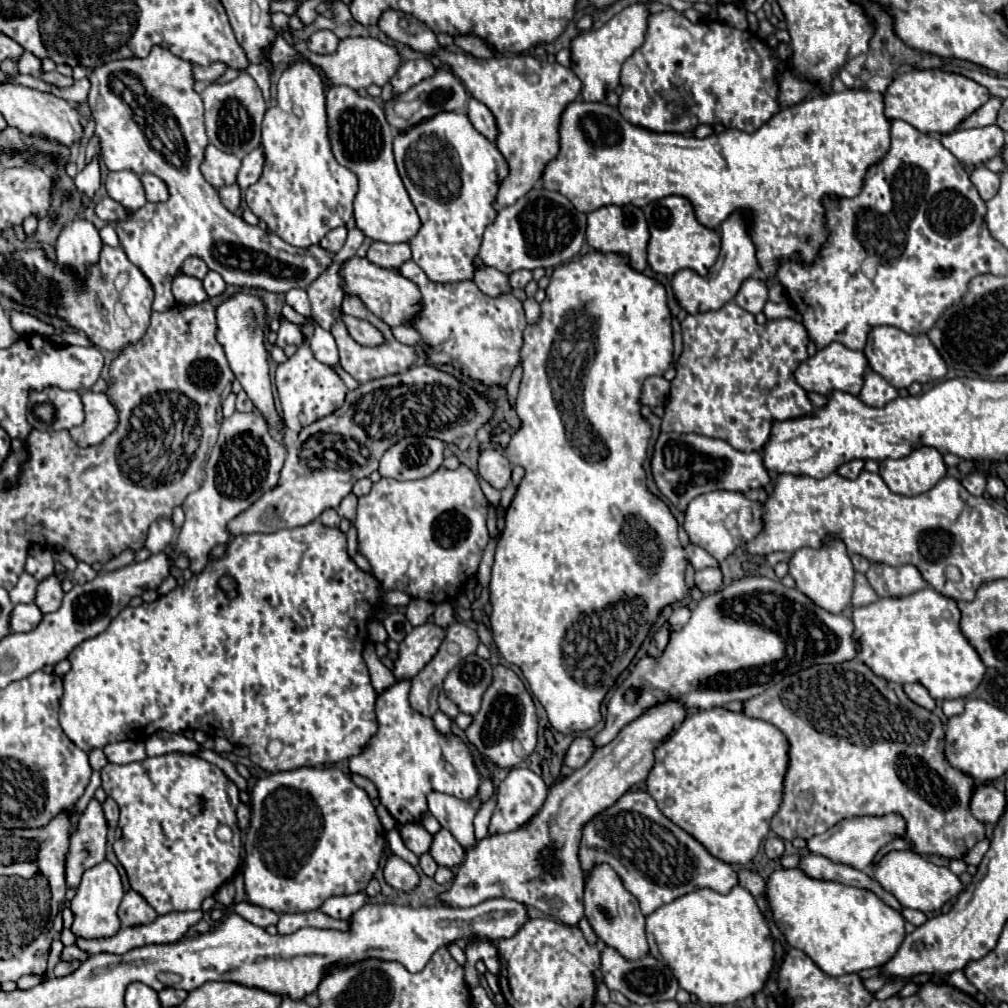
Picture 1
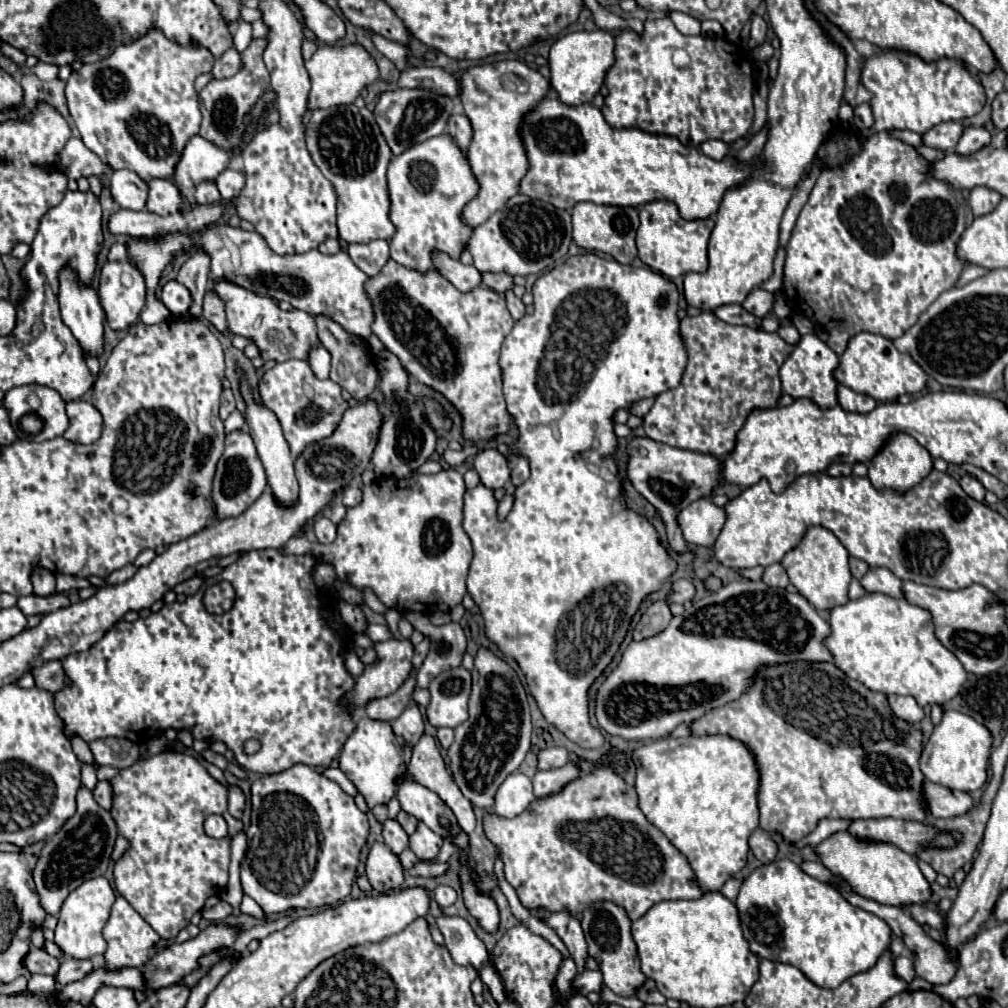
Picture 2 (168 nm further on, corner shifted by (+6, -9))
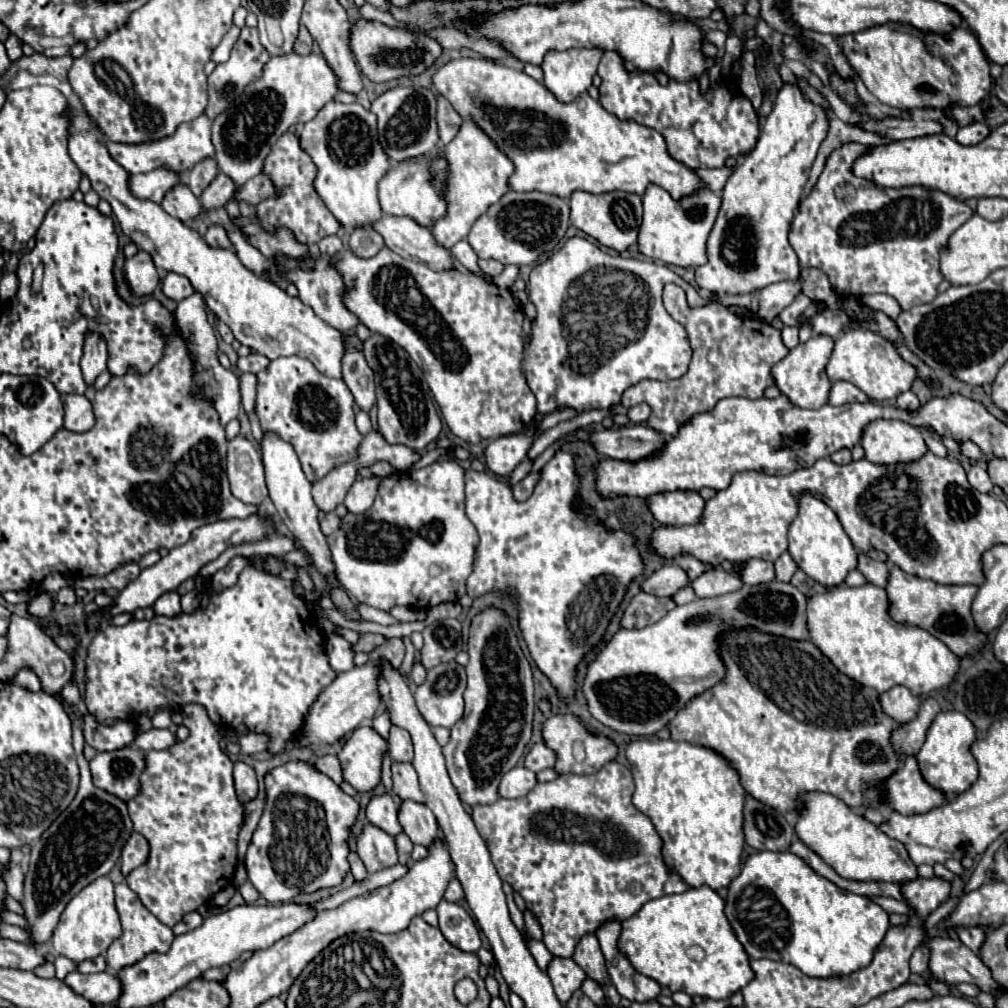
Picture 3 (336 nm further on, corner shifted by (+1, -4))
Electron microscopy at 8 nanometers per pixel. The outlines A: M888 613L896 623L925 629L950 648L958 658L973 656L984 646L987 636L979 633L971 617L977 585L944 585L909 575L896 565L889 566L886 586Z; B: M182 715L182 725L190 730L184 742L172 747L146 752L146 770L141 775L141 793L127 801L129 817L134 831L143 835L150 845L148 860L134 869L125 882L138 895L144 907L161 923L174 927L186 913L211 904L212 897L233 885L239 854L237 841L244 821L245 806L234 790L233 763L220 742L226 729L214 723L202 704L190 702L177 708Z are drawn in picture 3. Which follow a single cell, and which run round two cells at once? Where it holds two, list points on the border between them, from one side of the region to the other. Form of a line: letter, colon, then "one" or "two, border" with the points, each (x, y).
A: one
B: one

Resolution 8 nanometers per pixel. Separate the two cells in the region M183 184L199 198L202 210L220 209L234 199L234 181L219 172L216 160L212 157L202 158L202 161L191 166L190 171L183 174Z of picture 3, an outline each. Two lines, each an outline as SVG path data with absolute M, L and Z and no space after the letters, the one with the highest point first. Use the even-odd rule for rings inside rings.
M205 157L196 165L191 166L190 171L183 174L183 184L190 189L193 195L200 198L206 186L217 177L217 173L219 170L216 160L212 157Z
M221 172L217 173L217 177L200 194L202 210L210 211L225 207L229 200L234 199L235 188L235 183L230 177Z

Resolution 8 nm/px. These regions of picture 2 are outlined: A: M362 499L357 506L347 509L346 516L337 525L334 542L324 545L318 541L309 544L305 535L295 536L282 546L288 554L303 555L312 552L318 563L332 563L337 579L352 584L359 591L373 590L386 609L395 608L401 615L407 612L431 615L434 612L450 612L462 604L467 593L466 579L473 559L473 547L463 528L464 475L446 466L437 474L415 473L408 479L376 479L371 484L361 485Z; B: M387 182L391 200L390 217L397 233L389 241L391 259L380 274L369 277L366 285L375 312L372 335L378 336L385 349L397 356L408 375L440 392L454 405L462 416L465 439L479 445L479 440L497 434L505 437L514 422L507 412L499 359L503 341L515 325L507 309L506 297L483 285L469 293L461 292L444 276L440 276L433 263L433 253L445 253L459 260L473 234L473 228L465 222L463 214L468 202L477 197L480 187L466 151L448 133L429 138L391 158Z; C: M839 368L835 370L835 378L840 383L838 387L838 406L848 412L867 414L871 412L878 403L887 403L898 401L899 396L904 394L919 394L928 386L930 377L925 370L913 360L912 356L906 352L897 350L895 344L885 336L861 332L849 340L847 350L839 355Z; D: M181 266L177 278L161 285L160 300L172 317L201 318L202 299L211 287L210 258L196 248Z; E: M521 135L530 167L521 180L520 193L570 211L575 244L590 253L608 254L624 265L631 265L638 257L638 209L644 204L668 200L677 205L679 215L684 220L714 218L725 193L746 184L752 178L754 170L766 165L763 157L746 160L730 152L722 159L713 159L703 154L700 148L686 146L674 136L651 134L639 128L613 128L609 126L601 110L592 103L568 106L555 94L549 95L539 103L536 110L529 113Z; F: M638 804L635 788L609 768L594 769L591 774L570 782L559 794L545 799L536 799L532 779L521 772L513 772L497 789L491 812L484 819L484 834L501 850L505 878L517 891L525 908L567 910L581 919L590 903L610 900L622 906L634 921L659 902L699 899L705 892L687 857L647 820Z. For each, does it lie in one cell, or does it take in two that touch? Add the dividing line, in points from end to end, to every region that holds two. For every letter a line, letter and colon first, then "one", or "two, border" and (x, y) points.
A: one
B: two, border (391, 259), (423, 273), (428, 270), (437, 273)
C: two, border (840, 385), (843, 384), (857, 391), (867, 393), (877, 403)
D: two, border (174, 280), (183, 284), (188, 289), (192, 298), (192, 303), (186, 316)
E: two, border (638, 208), (604, 205), (592, 201), (579, 201), (570, 211)
F: two, border (536, 799), (515, 817), (507, 818), (491, 813)

